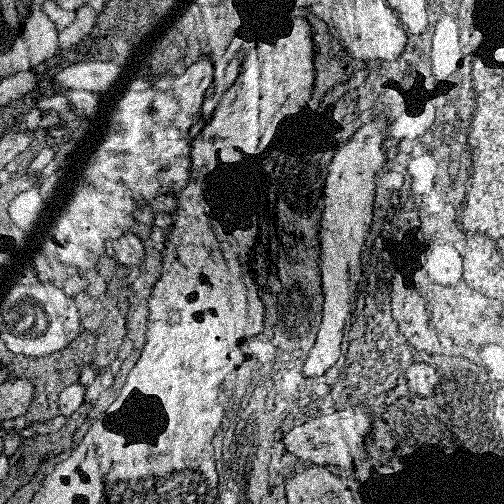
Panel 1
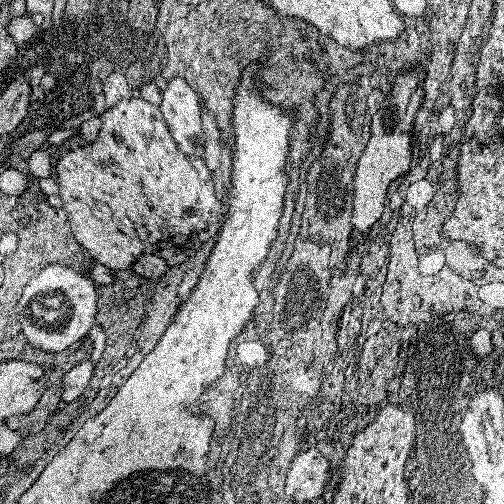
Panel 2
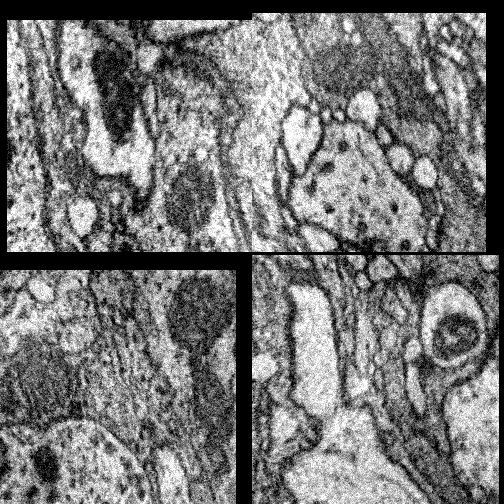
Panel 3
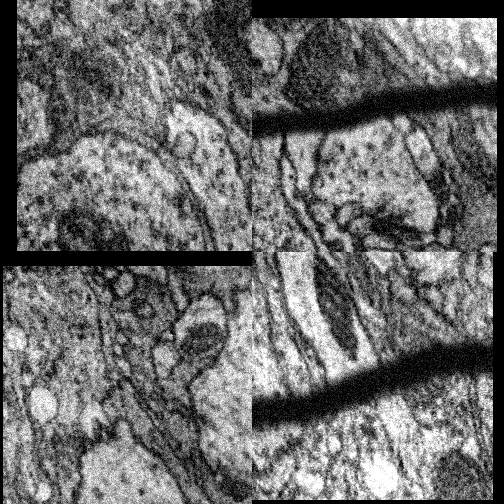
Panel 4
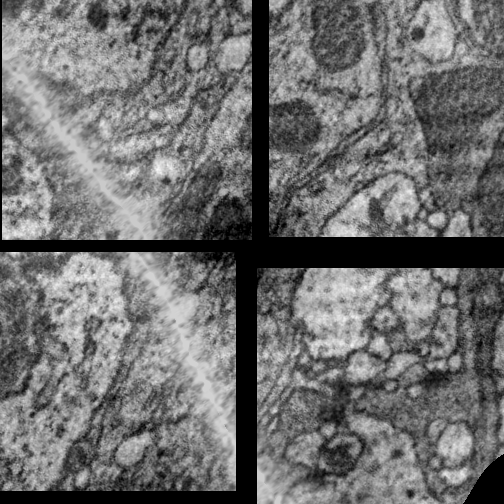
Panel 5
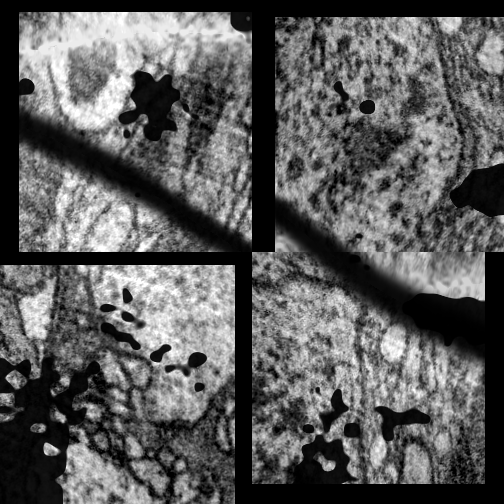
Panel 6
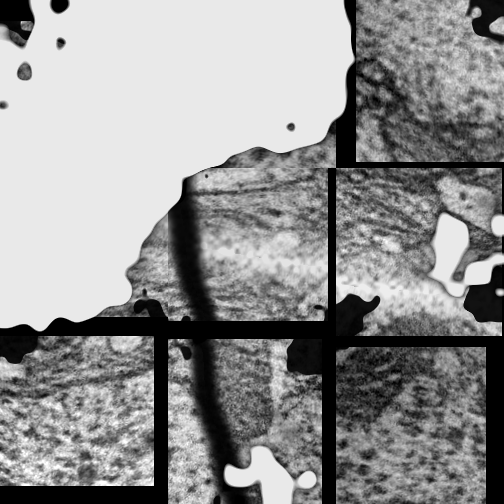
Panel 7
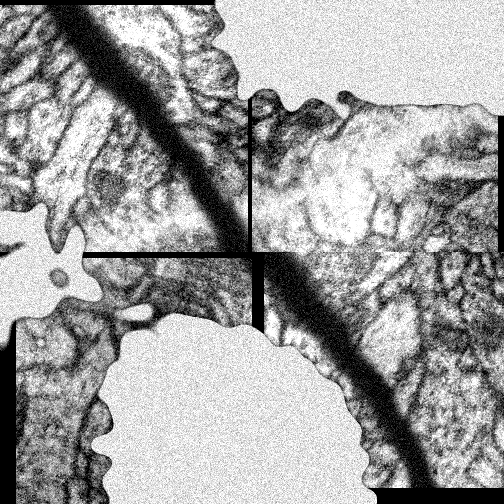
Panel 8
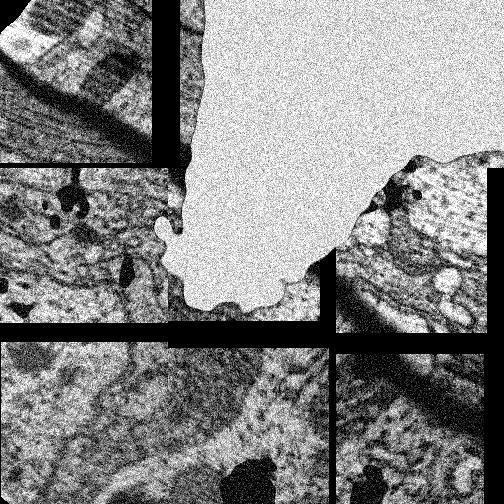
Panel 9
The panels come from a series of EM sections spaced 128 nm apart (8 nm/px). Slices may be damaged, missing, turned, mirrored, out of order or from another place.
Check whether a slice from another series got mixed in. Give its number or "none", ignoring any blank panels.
8

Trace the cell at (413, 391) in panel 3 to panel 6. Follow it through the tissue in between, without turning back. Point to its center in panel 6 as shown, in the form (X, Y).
(112, 371)

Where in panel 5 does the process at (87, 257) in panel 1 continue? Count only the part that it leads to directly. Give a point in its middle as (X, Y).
(415, 302)

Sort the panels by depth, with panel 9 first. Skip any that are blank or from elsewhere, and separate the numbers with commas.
9, 7, 6, 5, 4, 3, 2, 1

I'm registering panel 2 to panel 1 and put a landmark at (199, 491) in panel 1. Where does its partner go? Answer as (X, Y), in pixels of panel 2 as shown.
(200, 490)

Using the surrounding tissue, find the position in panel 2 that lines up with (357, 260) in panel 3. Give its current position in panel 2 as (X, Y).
(163, 258)

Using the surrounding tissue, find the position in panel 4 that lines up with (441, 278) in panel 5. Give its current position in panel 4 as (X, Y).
(394, 127)

